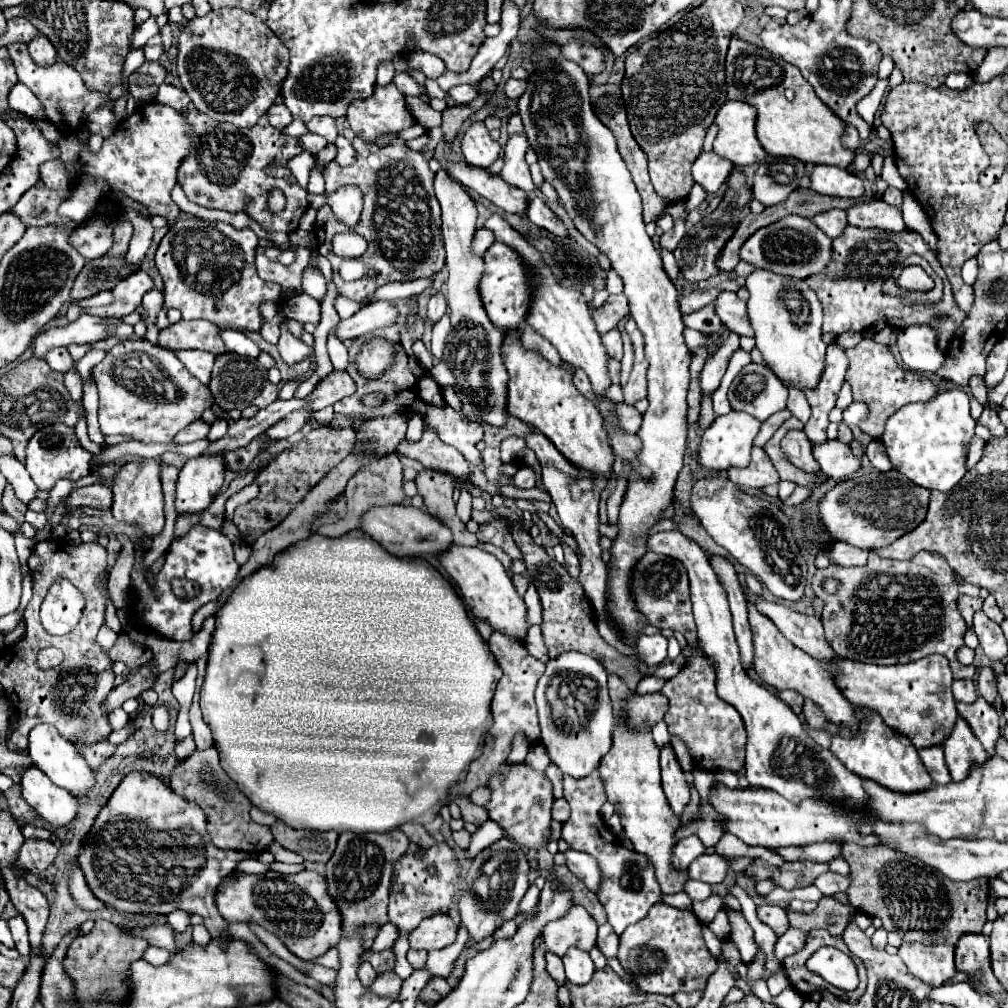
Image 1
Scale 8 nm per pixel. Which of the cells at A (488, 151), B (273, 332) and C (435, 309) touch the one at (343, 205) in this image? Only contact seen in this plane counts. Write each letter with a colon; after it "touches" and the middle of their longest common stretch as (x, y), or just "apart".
A: apart
B: apart
C: apart

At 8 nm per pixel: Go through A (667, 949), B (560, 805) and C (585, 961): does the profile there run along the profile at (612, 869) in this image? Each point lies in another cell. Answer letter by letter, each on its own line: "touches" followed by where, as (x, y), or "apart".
A: touches (640, 919)
B: touches (569, 809)
C: apart

